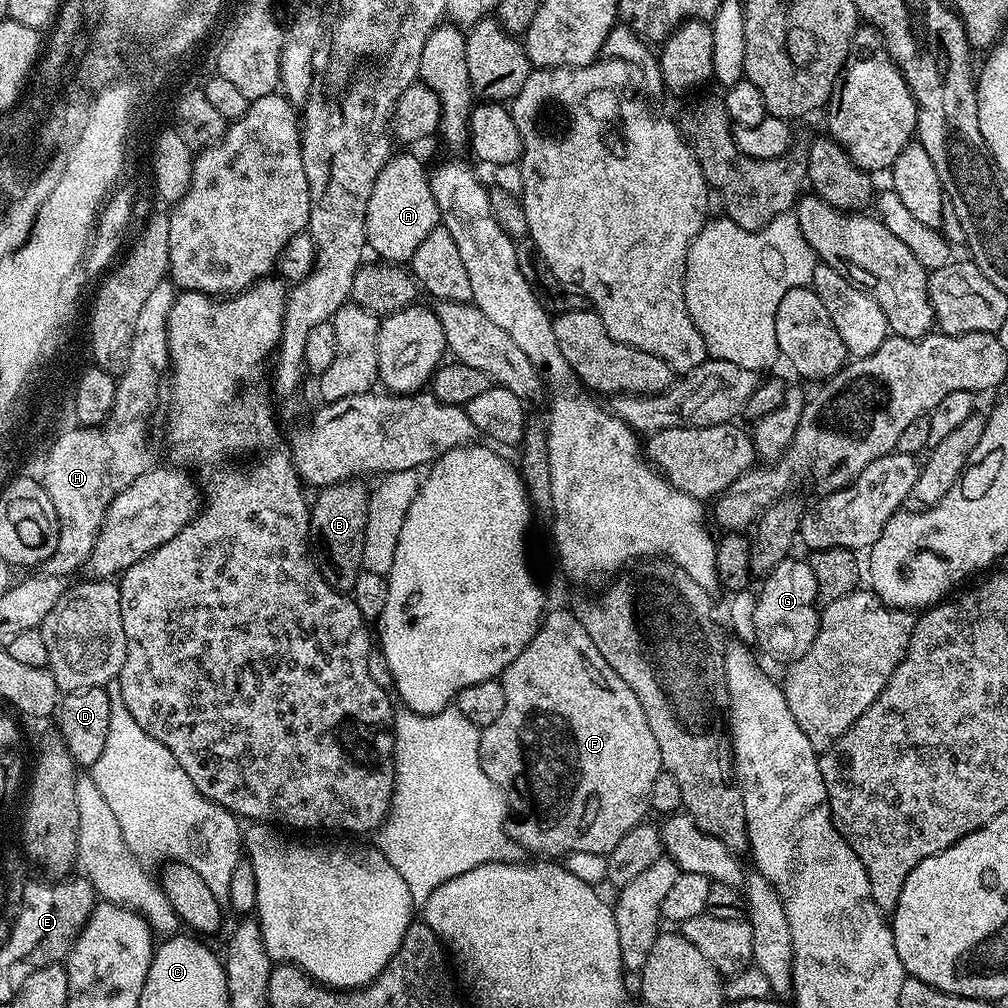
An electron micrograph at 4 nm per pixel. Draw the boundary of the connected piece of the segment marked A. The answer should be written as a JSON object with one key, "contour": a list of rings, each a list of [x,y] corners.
{"contour":[[[400,150],[397,154],[389,155],[386,166],[382,166],[382,170],[378,174],[378,178],[374,178],[374,190],[370,190],[370,202],[366,202],[366,230],[364,238],[369,249],[372,248],[377,252],[379,259],[384,262],[403,265],[405,262],[411,261],[414,250],[418,250],[422,238],[426,238],[426,234],[430,234],[430,230],[434,230],[440,224],[440,211],[434,202],[434,194],[432,187],[428,181],[430,172],[424,164],[415,156],[415,151]]]}

